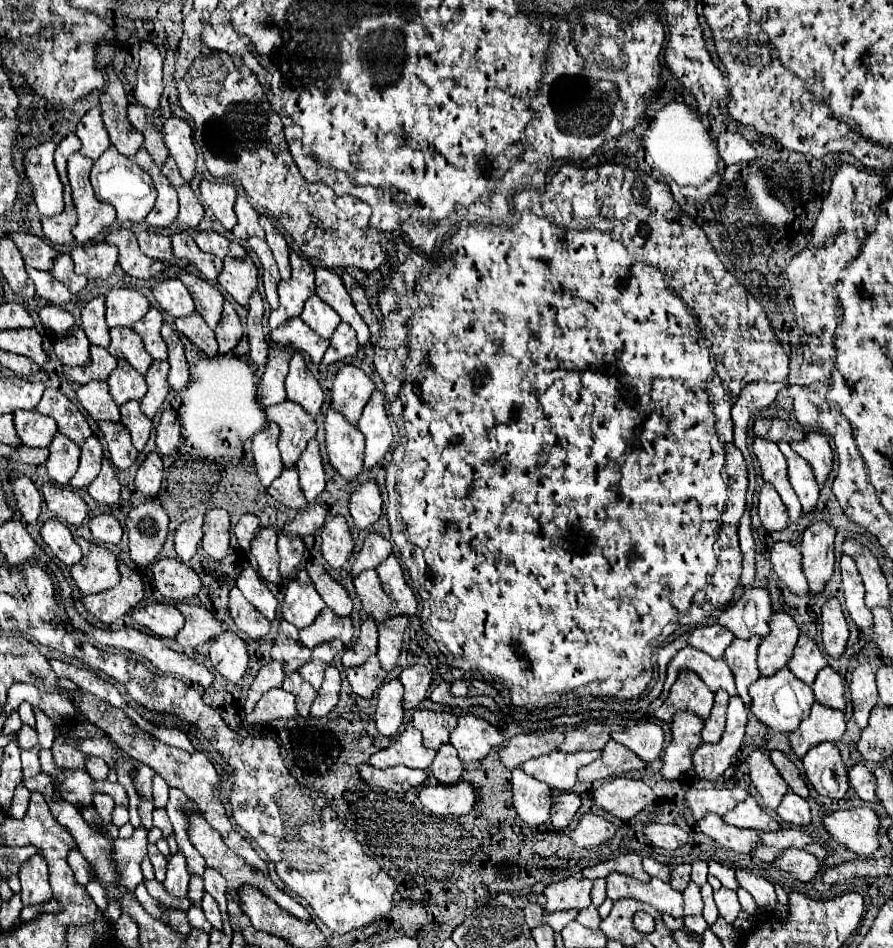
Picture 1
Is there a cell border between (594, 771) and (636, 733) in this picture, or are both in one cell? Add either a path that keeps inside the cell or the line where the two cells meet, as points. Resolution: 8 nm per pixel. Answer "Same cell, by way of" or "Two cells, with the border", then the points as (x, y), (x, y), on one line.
Two cells, with the border (611, 739), (634, 752), (647, 764)

